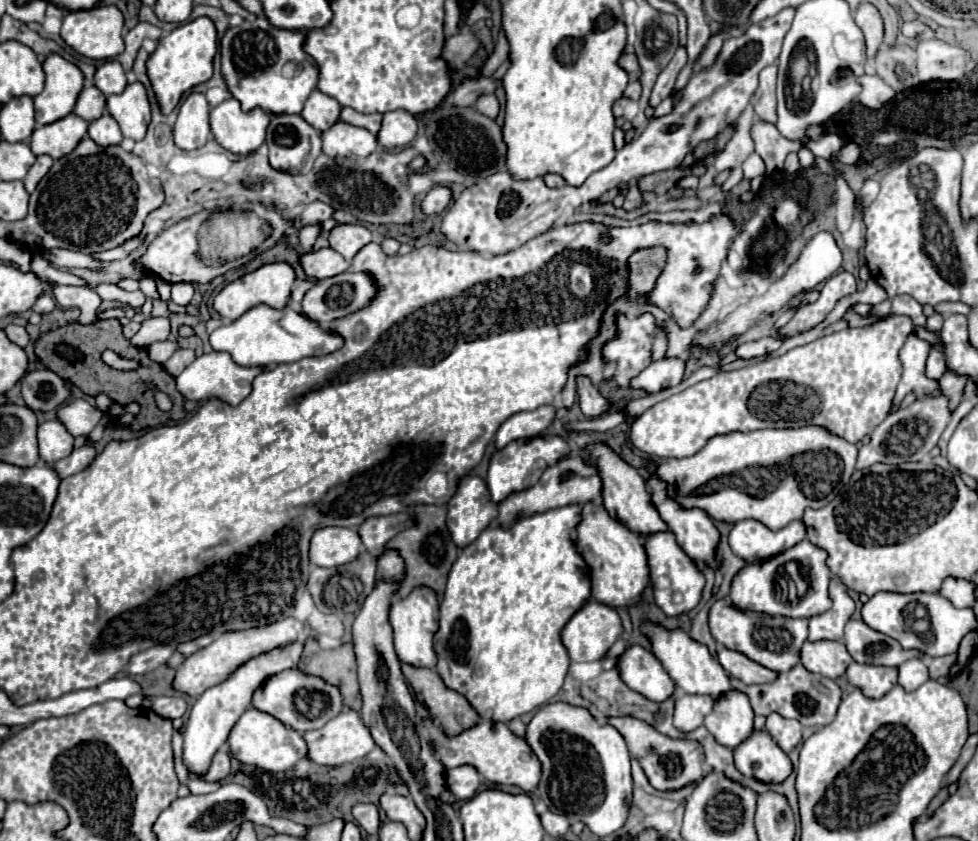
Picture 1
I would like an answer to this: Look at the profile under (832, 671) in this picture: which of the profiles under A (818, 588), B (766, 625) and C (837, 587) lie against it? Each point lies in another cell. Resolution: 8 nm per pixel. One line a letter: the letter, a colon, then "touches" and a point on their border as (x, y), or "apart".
A: apart
B: touches (799, 652)
C: touches (823, 639)

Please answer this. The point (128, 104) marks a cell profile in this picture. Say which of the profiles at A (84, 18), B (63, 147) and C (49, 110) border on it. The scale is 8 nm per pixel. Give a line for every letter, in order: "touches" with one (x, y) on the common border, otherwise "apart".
A: apart
B: apart
C: apart

